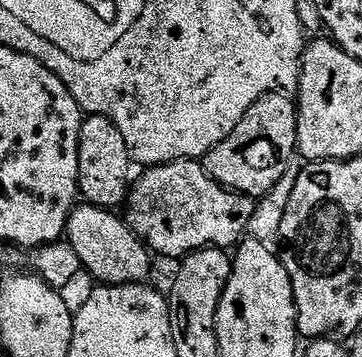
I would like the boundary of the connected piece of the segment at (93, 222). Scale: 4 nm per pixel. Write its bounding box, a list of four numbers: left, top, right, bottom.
[64,202,150,285]

